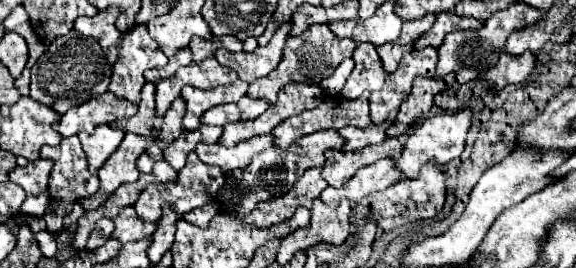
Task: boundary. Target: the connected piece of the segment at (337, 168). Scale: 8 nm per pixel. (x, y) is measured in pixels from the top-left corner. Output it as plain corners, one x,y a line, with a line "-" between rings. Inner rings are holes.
327,151
325,153
325,163
323,163
323,179
331,187
341,187
345,185
355,171
361,167
357,151

